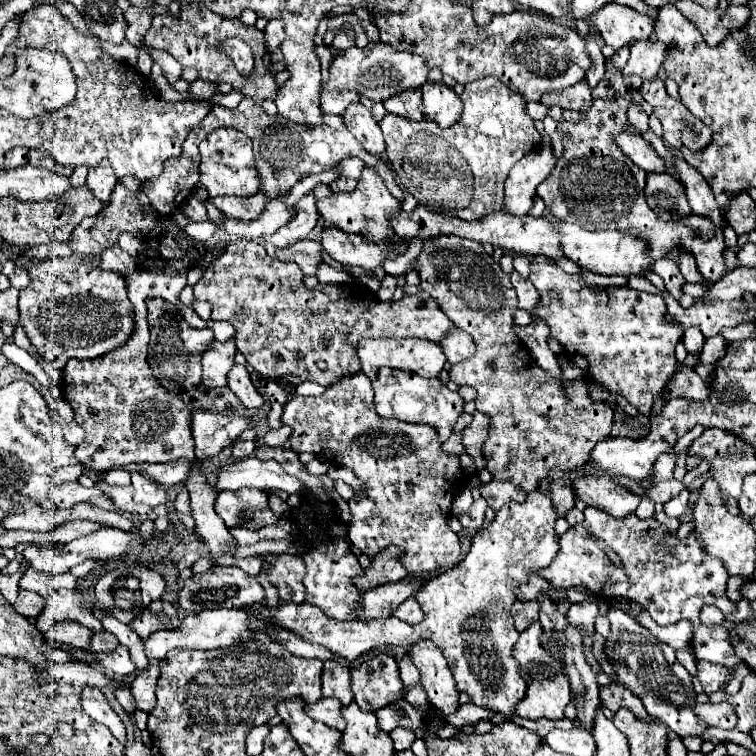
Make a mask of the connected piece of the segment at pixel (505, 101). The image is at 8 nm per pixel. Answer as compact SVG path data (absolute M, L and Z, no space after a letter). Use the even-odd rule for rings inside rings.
M494 76L464 84L462 102L464 102L462 116L450 128L440 128L432 120L412 122L394 114L386 114L380 120L380 130L388 146L386 156L388 156L390 170L396 174L396 182L406 194L412 194L418 200L418 204L422 204L428 210L452 214L464 220L478 220L490 212L504 210L504 182L508 178L510 168L528 152L532 152L542 138L540 138L540 132L534 128L532 118L524 112L524 106L526 106L524 98L520 94L510 92ZM428 168L434 168L434 170L440 168L440 174L444 176L444 182L436 182L436 194L440 194L440 198L432 198L432 194L428 194L428 174L430 172L434 174L434 170L428 170Z

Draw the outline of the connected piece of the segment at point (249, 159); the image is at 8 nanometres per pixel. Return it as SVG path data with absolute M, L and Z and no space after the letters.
M218 128L212 130L202 142L200 142L200 182L208 190L210 198L216 196L240 196L250 198L260 190L260 176L256 170L256 160L252 152L250 138L234 128Z

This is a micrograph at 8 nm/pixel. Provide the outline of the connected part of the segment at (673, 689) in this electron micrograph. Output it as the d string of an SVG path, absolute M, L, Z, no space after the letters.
M610 608L610 636L604 644L604 654L616 674L616 684L632 690L642 702L648 714L664 722L674 734L700 736L706 726L698 724L698 718L692 710L696 706L696 690L692 684L690 672L676 660L674 648L664 642L658 642L656 636L632 616L624 614L618 608Z

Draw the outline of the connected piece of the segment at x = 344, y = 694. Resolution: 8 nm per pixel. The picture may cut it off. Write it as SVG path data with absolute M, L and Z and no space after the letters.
M336 660L324 662L322 694L338 698L344 706L354 700L354 694L350 690L350 674L346 666L340 666Z

